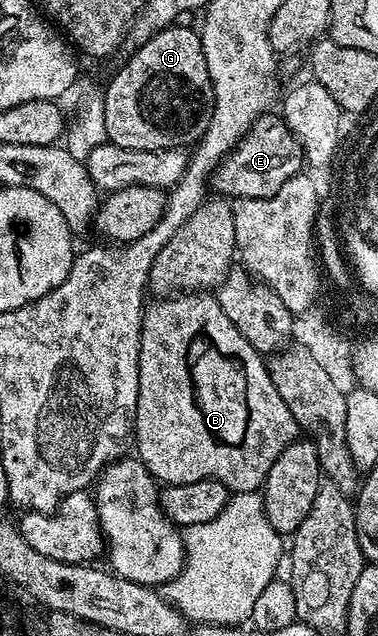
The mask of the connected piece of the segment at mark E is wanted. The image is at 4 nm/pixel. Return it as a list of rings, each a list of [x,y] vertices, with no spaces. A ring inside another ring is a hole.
[[[266,114],[246,130],[243,139],[217,165],[211,177],[211,188],[225,198],[271,198],[271,194],[275,194],[287,178],[302,171],[301,164],[305,163],[305,151],[295,134],[285,125],[284,119],[277,114]]]

